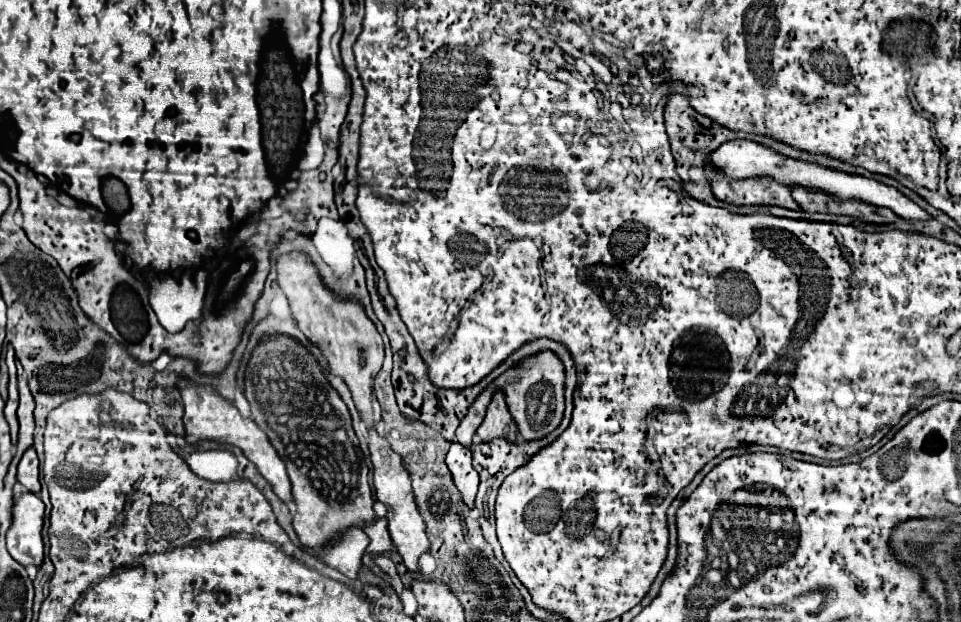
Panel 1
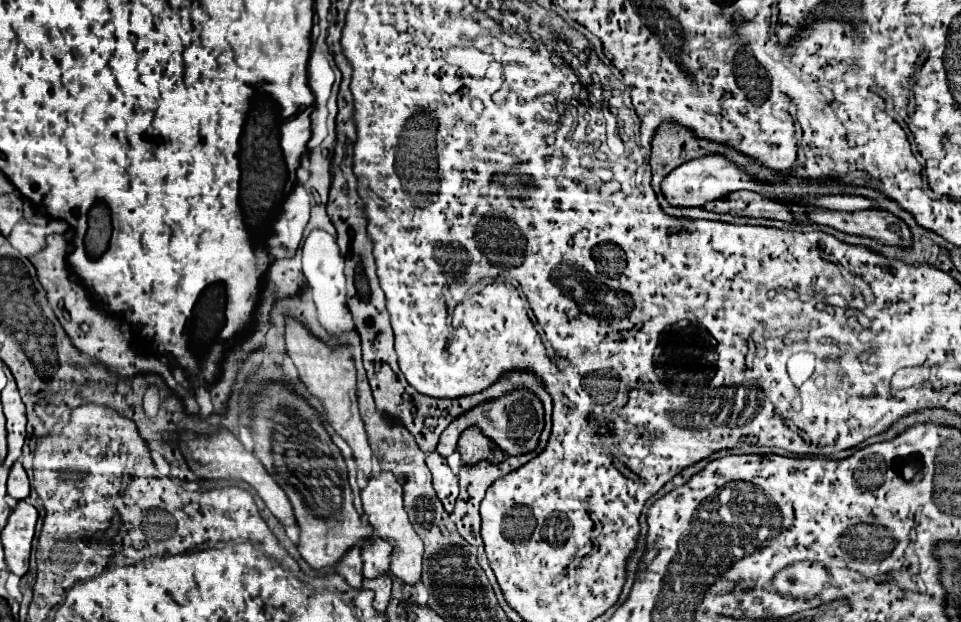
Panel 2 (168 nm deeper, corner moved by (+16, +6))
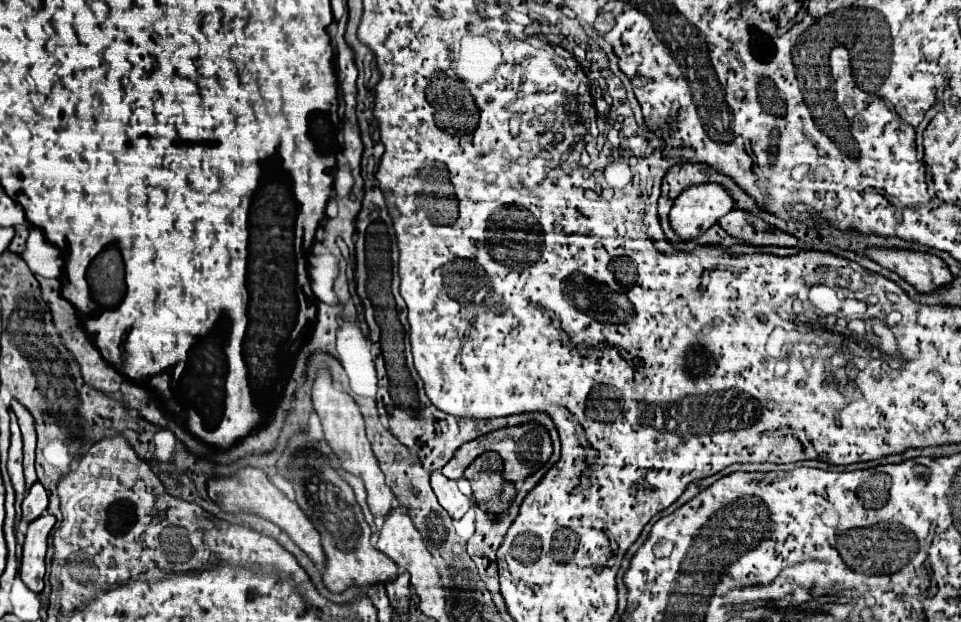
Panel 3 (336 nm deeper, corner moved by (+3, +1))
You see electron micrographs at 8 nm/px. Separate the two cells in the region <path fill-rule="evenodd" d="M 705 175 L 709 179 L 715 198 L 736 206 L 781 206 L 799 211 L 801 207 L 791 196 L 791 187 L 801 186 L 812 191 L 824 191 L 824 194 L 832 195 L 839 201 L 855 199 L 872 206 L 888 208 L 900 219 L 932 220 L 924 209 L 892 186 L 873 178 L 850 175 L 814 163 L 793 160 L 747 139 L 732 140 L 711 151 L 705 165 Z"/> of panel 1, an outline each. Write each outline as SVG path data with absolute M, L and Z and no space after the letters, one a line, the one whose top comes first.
M736 139L722 144L719 148L709 153L708 162L713 168L724 173L731 180L769 177L776 182L782 183L789 189L794 186L801 186L812 191L824 191L824 194L832 195L833 198L839 199L839 201L855 199L872 206L888 208L894 214L898 215L900 219L904 218L905 220L912 221L932 220L931 216L924 209L920 208L910 198L904 196L904 194L892 186L887 186L884 183L873 180L873 178L850 175L814 163L804 162L798 159L793 160L747 139Z
M705 165L705 175L709 179L711 191L718 201L736 206L778 206L799 211L800 205L791 196L791 189L769 177L731 180L724 173Z

